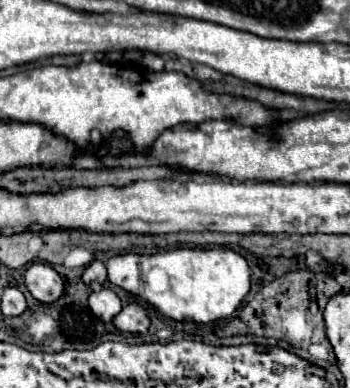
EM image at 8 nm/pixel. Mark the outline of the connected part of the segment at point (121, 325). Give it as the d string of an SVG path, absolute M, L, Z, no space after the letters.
M130 303L114 317L114 327L122 333L146 333L150 327L150 317L140 305Z

